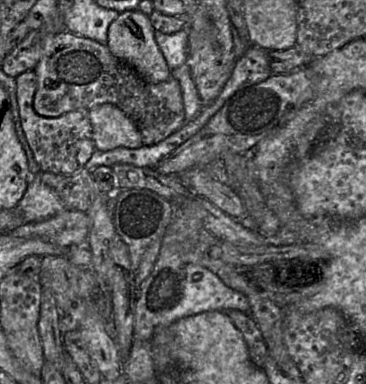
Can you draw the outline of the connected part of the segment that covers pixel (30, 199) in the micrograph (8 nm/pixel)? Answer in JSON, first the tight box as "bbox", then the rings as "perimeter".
{"bbox":[17,176,66,222],"perimeter":[[[36,176],[30,177],[28,188],[17,208],[24,211],[26,222],[42,221],[66,209],[59,196]]]}

